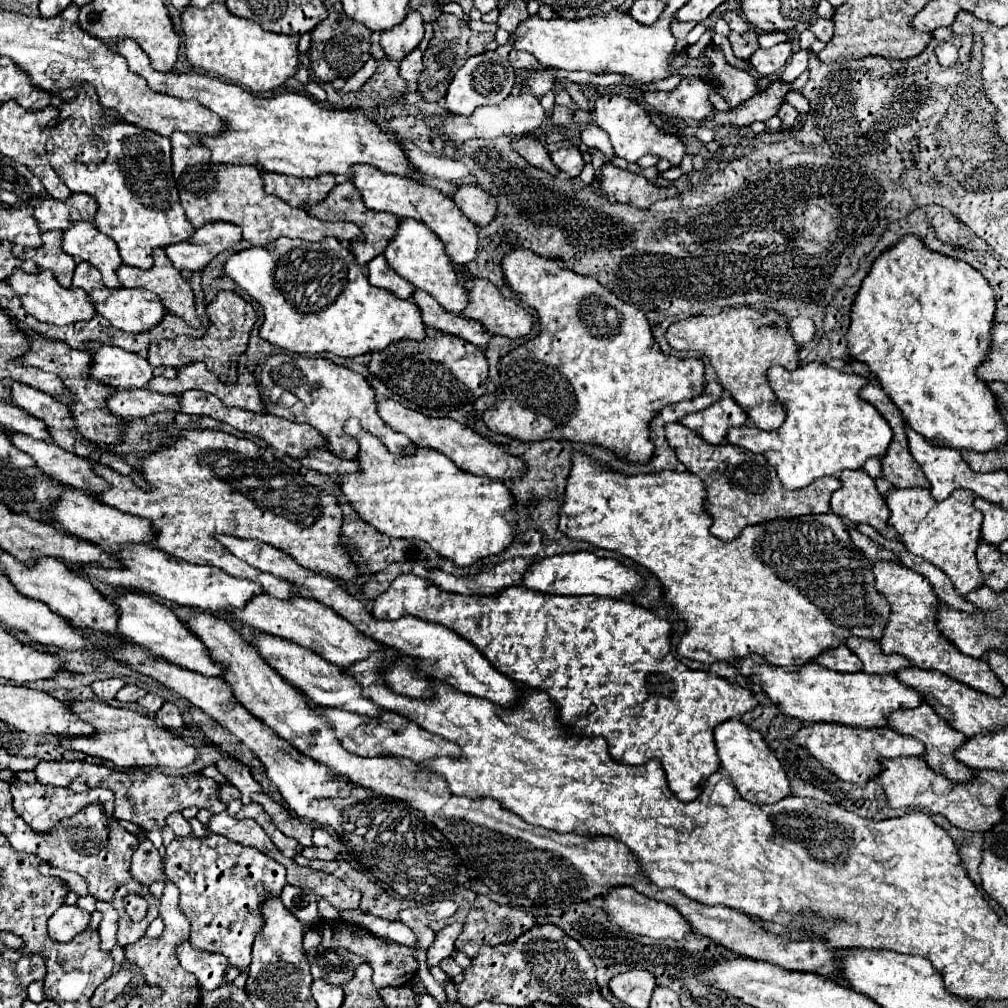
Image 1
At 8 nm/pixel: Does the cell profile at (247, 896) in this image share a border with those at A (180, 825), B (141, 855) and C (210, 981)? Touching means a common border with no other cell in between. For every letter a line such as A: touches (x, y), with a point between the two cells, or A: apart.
A: touches (183, 836)
B: touches (163, 870)
C: touches (209, 951)

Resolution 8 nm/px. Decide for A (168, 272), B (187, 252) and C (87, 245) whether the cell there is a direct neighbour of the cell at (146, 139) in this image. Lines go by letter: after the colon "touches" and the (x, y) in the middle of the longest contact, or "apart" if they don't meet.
A: touches (145, 269)
B: touches (181, 241)
C: touches (109, 238)

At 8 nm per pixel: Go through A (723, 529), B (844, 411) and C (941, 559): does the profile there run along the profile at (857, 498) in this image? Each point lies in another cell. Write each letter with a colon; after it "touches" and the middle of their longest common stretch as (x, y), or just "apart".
A: touches (834, 492)
B: touches (849, 469)
C: touches (888, 509)

